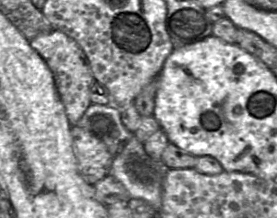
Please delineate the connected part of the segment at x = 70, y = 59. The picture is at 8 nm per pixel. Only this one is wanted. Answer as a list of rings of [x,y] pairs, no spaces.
[[[51,30],[48,33],[40,34],[31,39],[29,43],[50,68],[70,126],[74,126],[91,104],[90,86],[95,82],[84,51],[75,40],[60,30]]]

